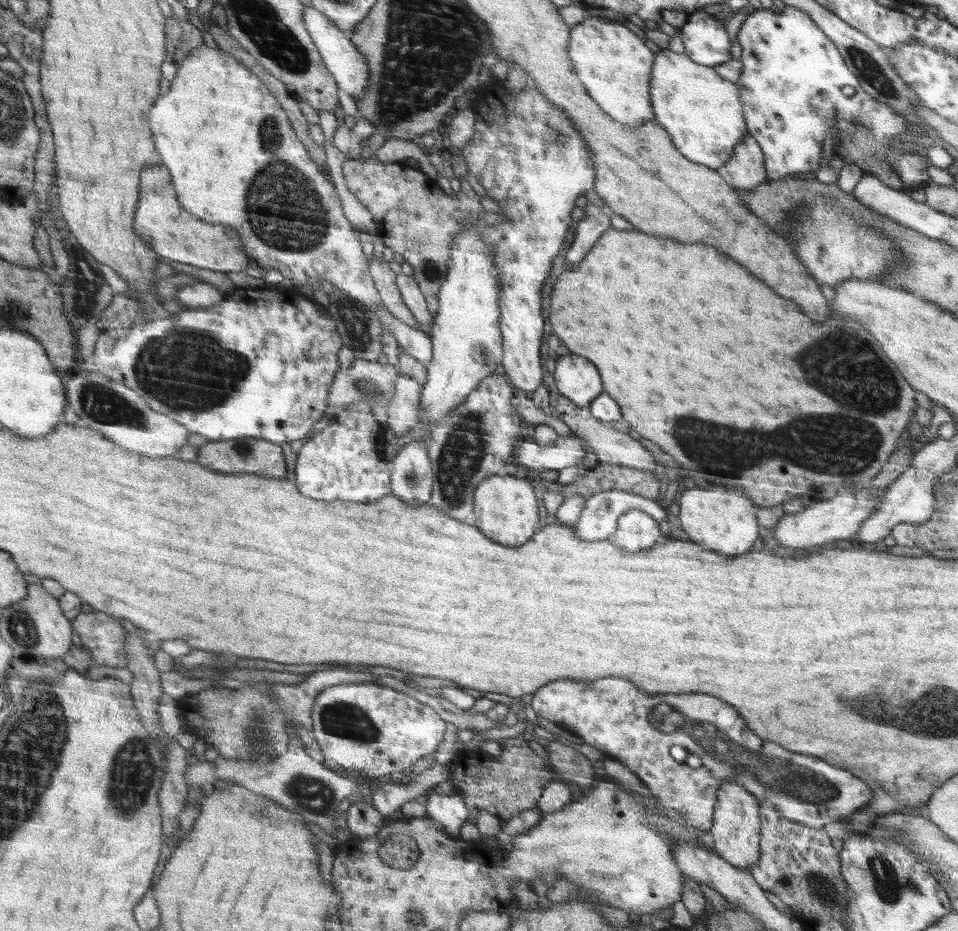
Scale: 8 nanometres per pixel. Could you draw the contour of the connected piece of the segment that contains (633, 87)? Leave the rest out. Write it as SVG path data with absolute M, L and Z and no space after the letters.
M588 17L570 28L570 58L576 72L580 72L580 80L584 78L584 86L592 92L592 99L600 102L600 106L612 118L626 126L640 126L644 120L654 119L653 102L651 99L651 75L654 70L654 54L646 48L640 38L630 32L626 25L619 21L611 21L602 17Z

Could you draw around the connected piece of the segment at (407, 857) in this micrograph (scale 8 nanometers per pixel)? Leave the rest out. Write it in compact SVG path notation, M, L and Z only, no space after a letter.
M395 835L387 838L379 849L379 854L388 865L406 871L417 862L420 849L412 837Z

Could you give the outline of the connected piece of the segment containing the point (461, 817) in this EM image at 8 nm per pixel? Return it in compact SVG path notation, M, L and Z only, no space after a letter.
M426 792L426 816L452 837L461 838L460 828L470 819L470 811L462 796L442 796Z

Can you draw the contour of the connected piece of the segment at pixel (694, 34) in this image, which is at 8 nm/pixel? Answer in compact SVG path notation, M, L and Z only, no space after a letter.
M700 15L687 19L679 34L684 43L684 54L692 62L714 69L714 66L733 60L724 21Z

